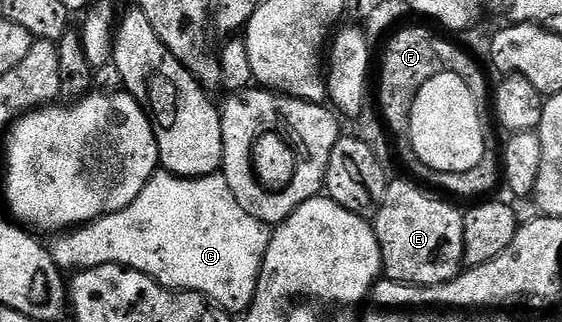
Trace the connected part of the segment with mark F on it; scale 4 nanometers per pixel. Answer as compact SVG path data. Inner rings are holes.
M401 29L386 43L385 54L381 57L381 82L377 85L377 97L381 100L381 113L385 116L386 127L397 136L397 153L401 156L402 163L414 173L412 176L416 178L418 182L424 183L426 186L434 185L434 187L429 187L432 187L434 190L442 189L442 191L437 191L445 195L452 195L454 198L477 197L473 199L481 199L486 195L492 194L489 192L491 192L496 185L499 185L503 177L502 170L499 168L498 146L496 149L493 143L486 144L485 150L483 151L483 159L479 164L471 171L463 171L462 173L435 171L431 167L427 167L427 163L423 163L419 159L419 155L415 155L415 151L411 147L411 139L409 138L409 106L415 103L415 95L417 94L417 90L423 87L423 83L427 79L431 79L436 73L442 72L443 69L439 55L435 55L435 43L433 39L434 34L432 32L428 33L425 29Z

